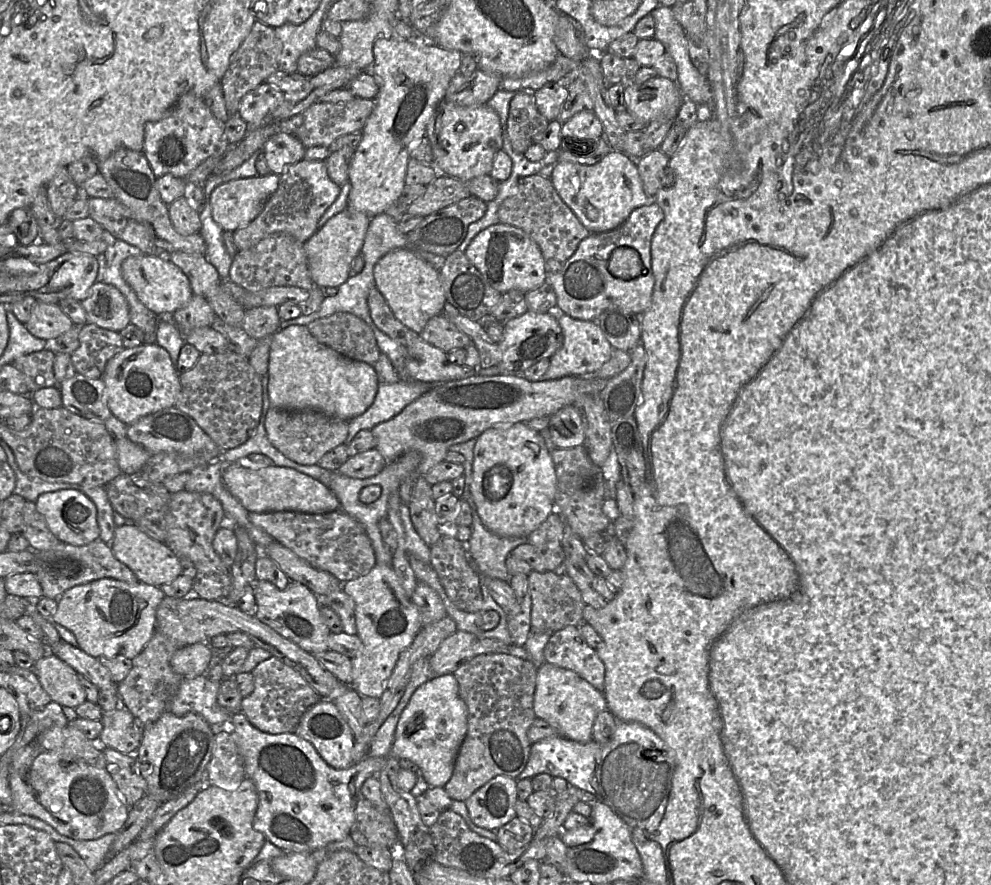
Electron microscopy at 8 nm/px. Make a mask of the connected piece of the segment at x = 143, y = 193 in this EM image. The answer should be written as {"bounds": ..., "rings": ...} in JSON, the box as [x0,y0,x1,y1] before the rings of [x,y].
{"bounds":[98,148,206,255],"rings":[[[119,148],[105,160],[98,162],[98,172],[109,184],[115,199],[128,207],[138,218],[151,224],[155,234],[155,247],[159,254],[184,252],[190,255],[205,255],[206,243],[200,233],[182,235],[174,229],[168,205],[162,201],[156,187],[157,177],[143,151]]]}

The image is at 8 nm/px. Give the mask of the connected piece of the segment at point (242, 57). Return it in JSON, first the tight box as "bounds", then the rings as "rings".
{"bounds":[220,20,280,116],"rings":[[[256,20],[250,33],[232,55],[230,64],[220,81],[230,116],[238,114],[240,101],[247,92],[265,83],[278,70],[279,53],[280,43],[275,35],[274,28]]]}

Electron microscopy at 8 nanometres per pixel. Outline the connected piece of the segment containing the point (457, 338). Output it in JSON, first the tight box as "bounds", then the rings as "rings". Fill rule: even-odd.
{"bounds":[420,314,472,353],"rings":[[[443,314],[432,317],[426,323],[420,337],[446,353],[459,348],[466,349],[472,343],[471,338]]]}

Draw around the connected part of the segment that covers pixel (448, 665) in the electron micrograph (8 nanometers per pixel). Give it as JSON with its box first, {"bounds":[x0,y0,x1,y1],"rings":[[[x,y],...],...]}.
{"bounds":[430,630,478,677],"rings":[[[457,630],[443,640],[430,656],[435,677],[453,674],[460,665],[472,659],[472,646],[478,639],[472,633]]]}

